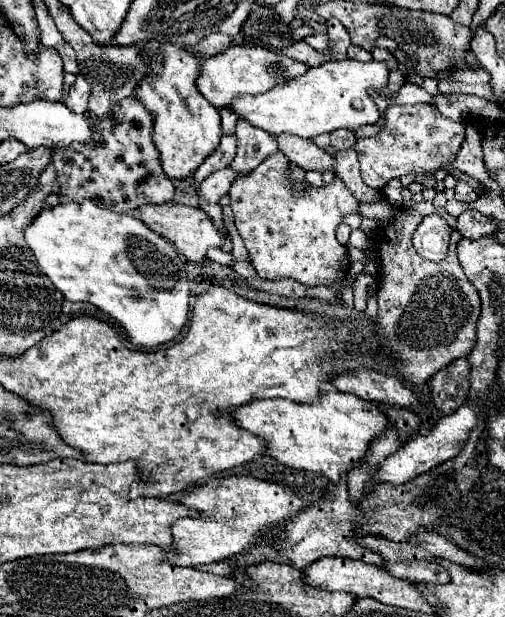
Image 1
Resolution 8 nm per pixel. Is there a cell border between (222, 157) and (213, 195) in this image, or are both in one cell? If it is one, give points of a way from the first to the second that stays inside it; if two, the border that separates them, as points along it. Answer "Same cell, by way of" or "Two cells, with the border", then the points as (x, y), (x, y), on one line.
Two cells, with the border (197, 190), (204, 182), (204, 179), (207, 179), (214, 171), (231, 166)

